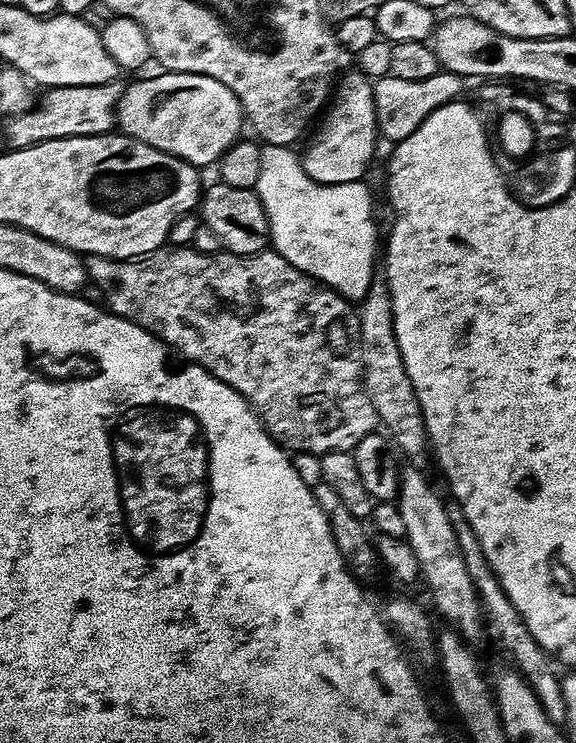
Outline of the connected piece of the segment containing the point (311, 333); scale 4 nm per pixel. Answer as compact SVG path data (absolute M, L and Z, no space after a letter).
M165 246L135 260L111 260L109 256L87 257L86 276L91 283L98 286L98 290L102 290L102 294L106 294L107 307L114 315L140 324L146 331L153 332L165 345L169 344L170 347L177 348L185 356L185 361L200 365L222 382L226 382L226 386L242 394L259 416L261 424L268 429L268 435L285 449L293 453L352 452L356 444L362 442L362 438L371 436L377 431L376 412L361 383L360 318L357 309L340 293L323 287L320 281L313 280L302 270L290 266L290 262L286 262L286 258L279 256L276 251L265 250L249 256L239 256L227 250L219 250L208 255L196 251L191 246Z

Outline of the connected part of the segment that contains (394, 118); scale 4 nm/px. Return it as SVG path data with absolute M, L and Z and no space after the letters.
M438 71L431 78L422 78L422 82L409 82L407 78L398 78L394 75L386 75L377 79L372 84L372 105L376 115L376 127L379 135L391 142L399 142L410 138L418 126L438 106L446 106L451 100L461 95L460 84L462 77L453 72Z

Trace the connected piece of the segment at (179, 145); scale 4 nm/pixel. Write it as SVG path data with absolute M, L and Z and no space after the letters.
M157 71L157 76L148 76L145 80L136 80L129 88L120 93L120 101L116 104L115 127L121 133L138 142L146 142L166 154L178 157L198 170L215 165L226 150L241 139L240 127L245 127L246 117L234 90L222 86L209 76L202 74L186 74L185 72Z

